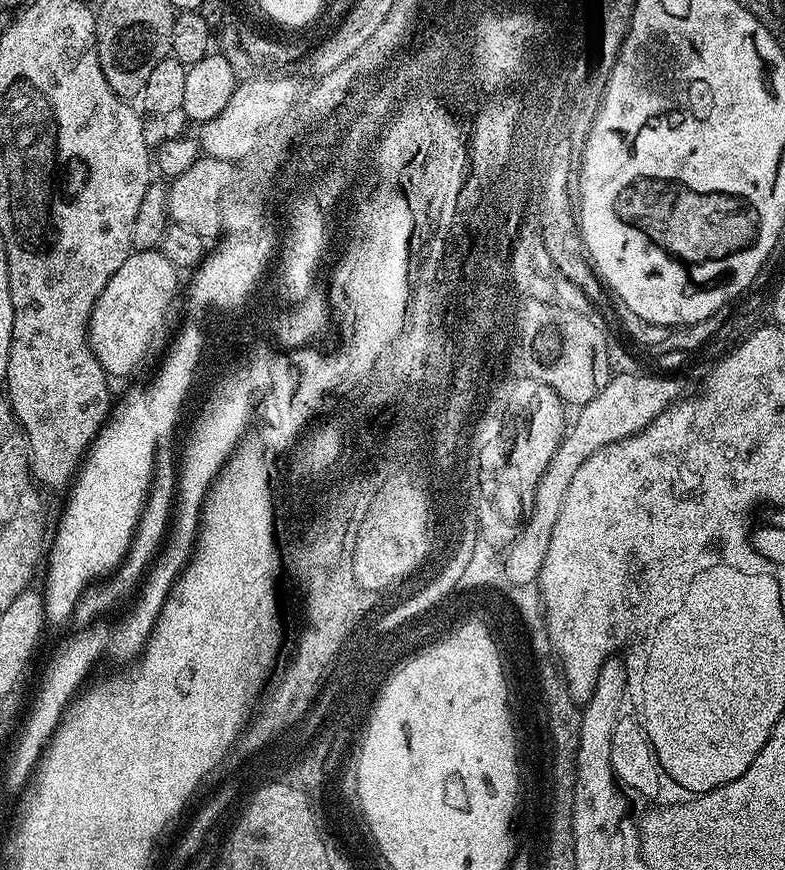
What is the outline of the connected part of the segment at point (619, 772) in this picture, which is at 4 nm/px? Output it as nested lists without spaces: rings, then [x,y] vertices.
[[[631,694],[623,695],[623,706],[617,709],[612,719],[612,736],[608,736],[608,776],[612,776],[612,788],[624,788],[624,836],[644,836],[648,820],[652,816],[660,816],[660,812],[672,812],[672,808],[684,808],[684,804],[696,804],[696,800],[704,800],[704,796],[712,796],[712,792],[720,792],[720,788],[728,788],[728,783],[736,784],[736,780],[744,780],[748,772],[752,772],[752,764],[760,760],[760,752],[768,748],[768,741],[757,749],[746,770],[721,785],[711,788],[687,789],[663,765],[659,753],[649,737],[647,727],[637,719],[636,710],[631,701]]]

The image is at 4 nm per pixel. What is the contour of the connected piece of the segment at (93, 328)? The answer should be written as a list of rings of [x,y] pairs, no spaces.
[[[158,250],[151,252],[133,251],[118,266],[118,274],[106,282],[102,294],[94,302],[92,312],[88,316],[88,349],[91,350],[94,358],[104,367],[109,377],[128,376],[131,372],[136,372],[144,364],[144,359],[159,346],[169,339],[168,323],[172,320],[172,315],[177,315],[178,300],[176,304],[176,291],[180,288],[178,269],[167,261]]]

